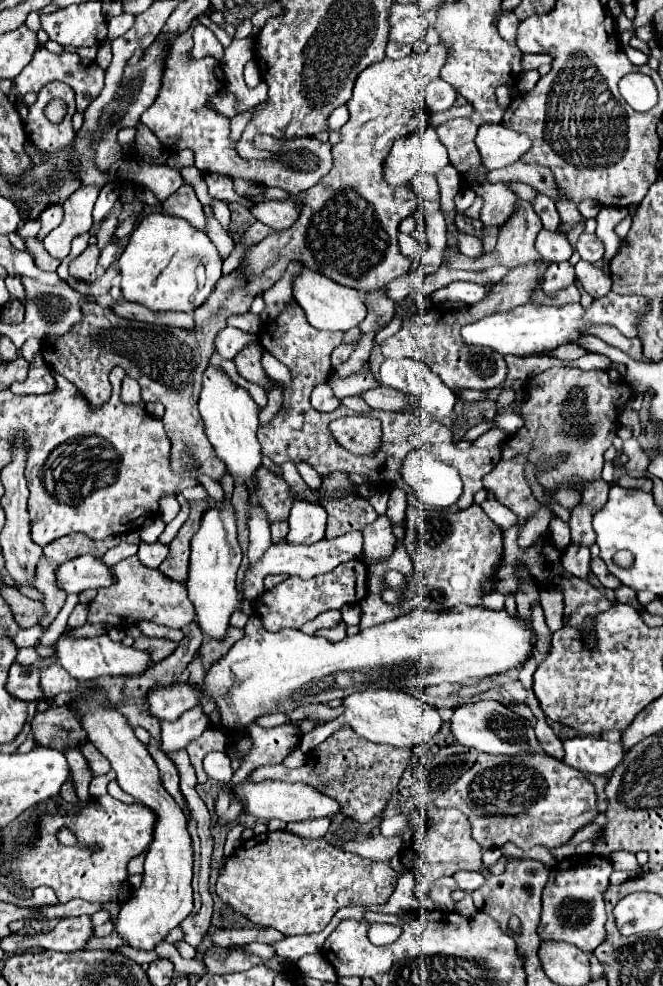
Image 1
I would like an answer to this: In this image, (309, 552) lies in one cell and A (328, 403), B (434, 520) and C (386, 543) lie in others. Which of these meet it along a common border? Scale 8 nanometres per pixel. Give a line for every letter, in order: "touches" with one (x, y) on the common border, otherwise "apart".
A: apart
B: apart
C: touches (362, 544)

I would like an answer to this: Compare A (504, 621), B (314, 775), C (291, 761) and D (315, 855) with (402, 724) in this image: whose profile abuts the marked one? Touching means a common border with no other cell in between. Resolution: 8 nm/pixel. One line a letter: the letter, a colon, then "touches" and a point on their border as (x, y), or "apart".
A: touches (369, 689)
B: touches (359, 737)
C: touches (301, 747)
D: apart

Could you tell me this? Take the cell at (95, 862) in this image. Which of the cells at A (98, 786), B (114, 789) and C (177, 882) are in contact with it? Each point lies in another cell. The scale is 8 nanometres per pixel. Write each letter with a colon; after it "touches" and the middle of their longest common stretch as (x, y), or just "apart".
A: touches (99, 796)
B: touches (120, 800)
C: touches (156, 821)

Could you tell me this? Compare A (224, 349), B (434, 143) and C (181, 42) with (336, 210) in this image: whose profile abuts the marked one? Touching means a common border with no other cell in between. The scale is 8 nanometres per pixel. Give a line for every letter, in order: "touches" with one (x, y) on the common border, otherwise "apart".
A: touches (216, 338)
B: touches (389, 151)
C: touches (321, 177)

